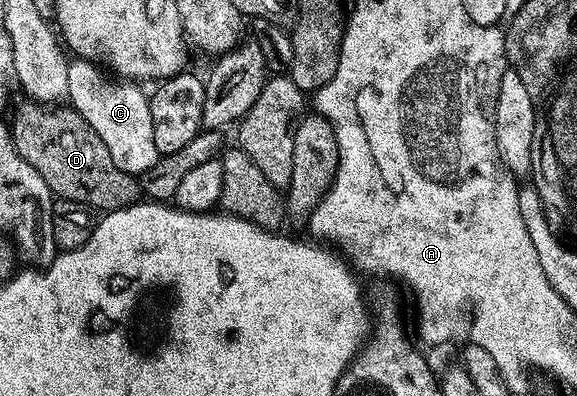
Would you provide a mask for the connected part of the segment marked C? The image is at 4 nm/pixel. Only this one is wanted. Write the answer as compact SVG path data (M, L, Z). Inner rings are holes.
M80 58L70 61L67 76L68 94L72 109L76 110L99 138L105 142L113 157L116 171L140 176L151 168L159 158L155 150L155 140L152 133L149 99L138 89L138 85L111 79L98 65Z

